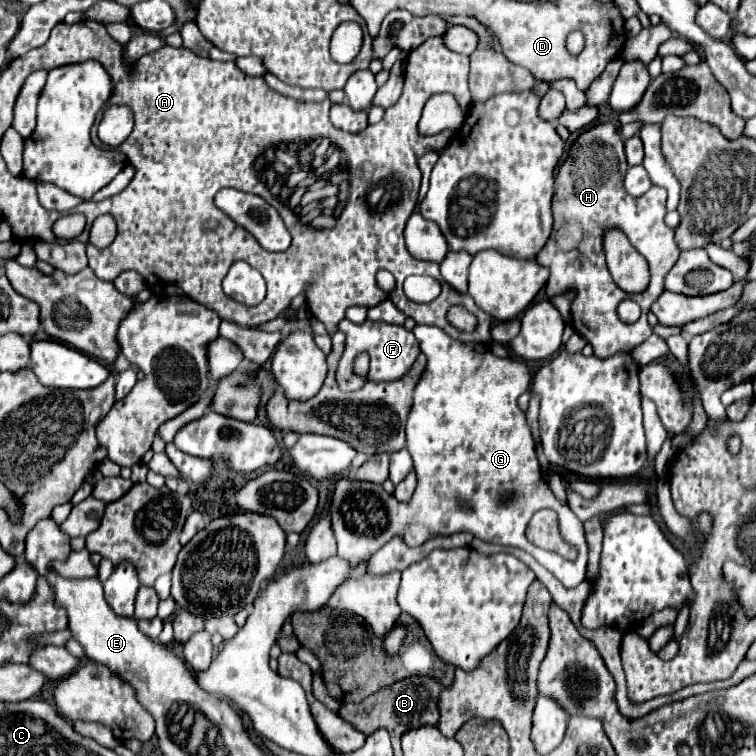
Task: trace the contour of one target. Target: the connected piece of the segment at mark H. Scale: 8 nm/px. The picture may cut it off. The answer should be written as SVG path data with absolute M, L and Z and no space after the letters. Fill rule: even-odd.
M597 123L591 129L583 131L577 137L577 147L573 145L569 149L567 159L557 167L555 173L555 193L553 193L553 233L559 229L559 225L567 219L579 219L583 225L583 241L575 251L559 251L555 247L555 241L549 239L545 243L545 249L537 253L537 261L545 265L551 271L551 277L547 281L545 293L547 297L557 297L565 291L575 291L575 299L571 303L571 317L575 333L585 337L593 353L597 357L609 357L613 353L621 353L621 349L633 349L635 345L649 339L653 333L647 323L647 313L651 303L663 293L665 289L665 273L675 265L679 257L679 249L673 241L673 229L665 225L665 199L667 191L664 188L652 186L641 197L631 197L623 187L627 161L623 151L623 139L613 123ZM607 225L621 227L629 239L631 245L647 259L651 269L651 283L645 293L629 295L617 285L613 285L613 279L609 277L609 269L605 265L605 253L603 253L603 231ZM623 299L633 299L641 307L641 317L635 323L623 323L617 315L617 305Z

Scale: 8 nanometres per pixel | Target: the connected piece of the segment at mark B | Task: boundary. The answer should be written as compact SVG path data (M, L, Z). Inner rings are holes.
M407 677L403 681L393 683L391 687L379 689L377 693L369 695L361 703L345 703L339 709L339 715L351 723L363 735L369 735L377 729L387 729L393 741L393 747L399 747L399 739L405 731L417 729L423 725L437 725L439 711L437 711L437 697L441 693L441 685L431 677Z

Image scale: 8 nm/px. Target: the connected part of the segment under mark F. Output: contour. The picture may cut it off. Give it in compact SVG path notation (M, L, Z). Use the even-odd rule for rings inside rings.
M343 319L339 323L339 331L343 331L347 335L345 351L343 351L343 357L341 357L339 367L337 367L337 385L341 391L357 391L363 387L365 381L401 379L411 369L417 355L421 353L421 349L417 349L417 339L403 325L391 325L385 321L369 321L369 319L361 325L355 325L355 323ZM363 351L367 351L371 357L371 369L369 369L367 377L359 377L353 373L353 359Z

